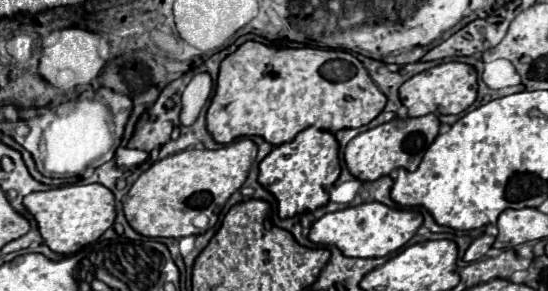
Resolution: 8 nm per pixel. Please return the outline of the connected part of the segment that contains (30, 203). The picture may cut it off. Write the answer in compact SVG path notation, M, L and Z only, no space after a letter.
M72 184L46 192L34 192L24 198L24 206L38 222L44 244L52 252L62 256L76 254L80 248L96 242L114 224L116 218L114 196L102 184L86 184L86 186Z

